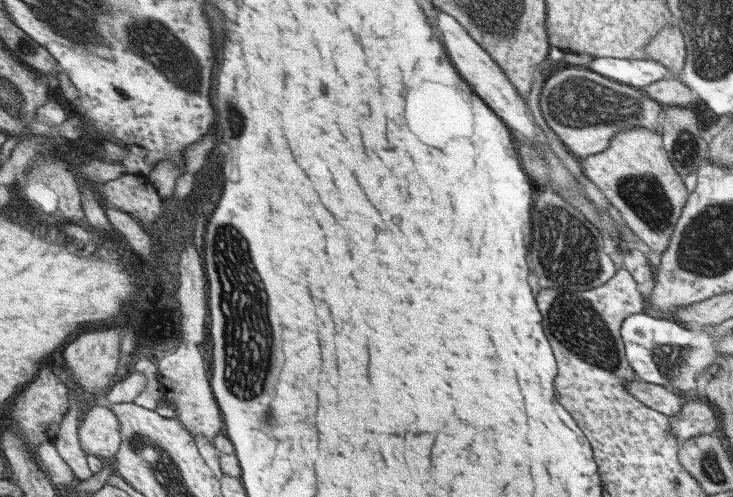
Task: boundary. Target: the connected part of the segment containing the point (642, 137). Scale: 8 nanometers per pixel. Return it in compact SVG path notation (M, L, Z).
M643 127L631 128L627 132L613 135L613 144L608 144L604 151L581 159L585 177L593 182L608 203L620 212L628 230L647 245L651 266L659 267L660 255L668 248L671 228L676 226L675 220L680 216L689 193L681 182L682 178L673 170L666 152L661 148L661 134Z

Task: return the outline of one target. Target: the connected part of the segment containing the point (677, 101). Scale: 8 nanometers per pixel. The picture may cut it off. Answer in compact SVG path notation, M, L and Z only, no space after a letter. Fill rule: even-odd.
M657 78L651 84L643 85L640 90L658 103L668 106L682 107L685 104L696 102L696 95L681 81L675 79Z

